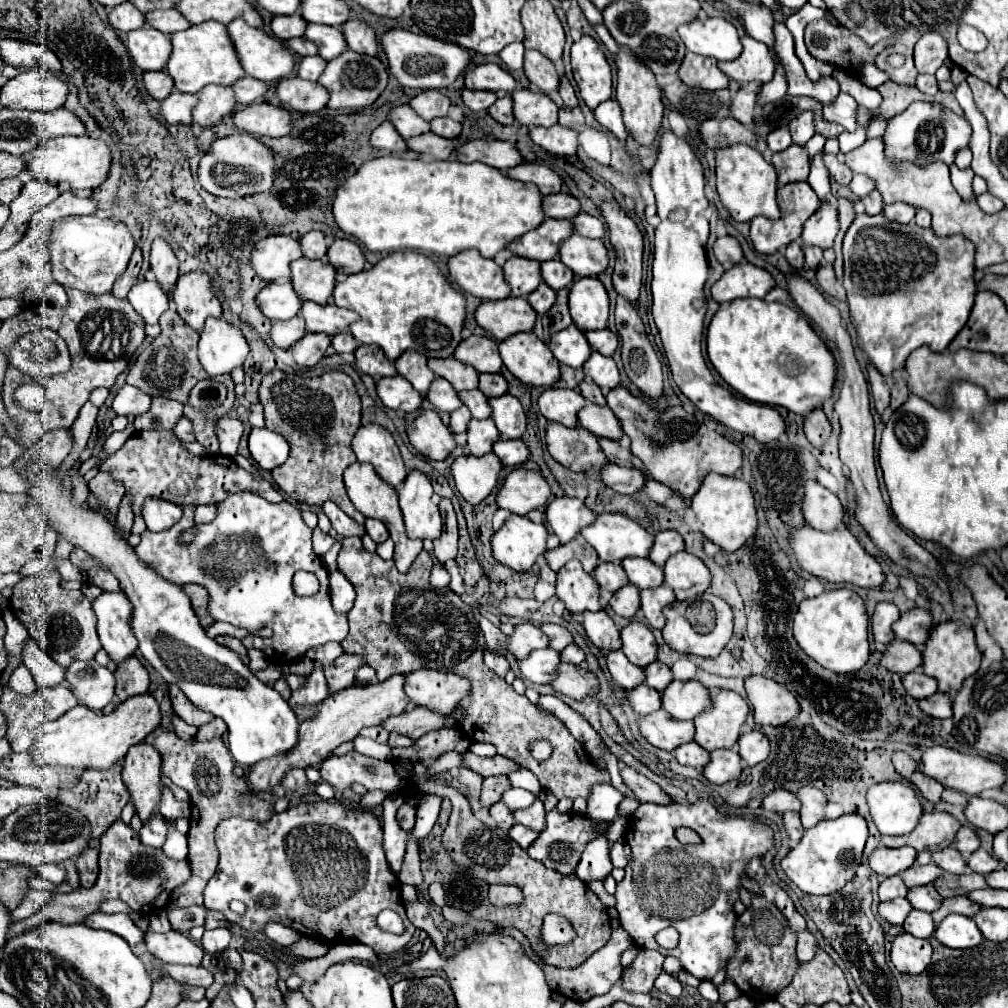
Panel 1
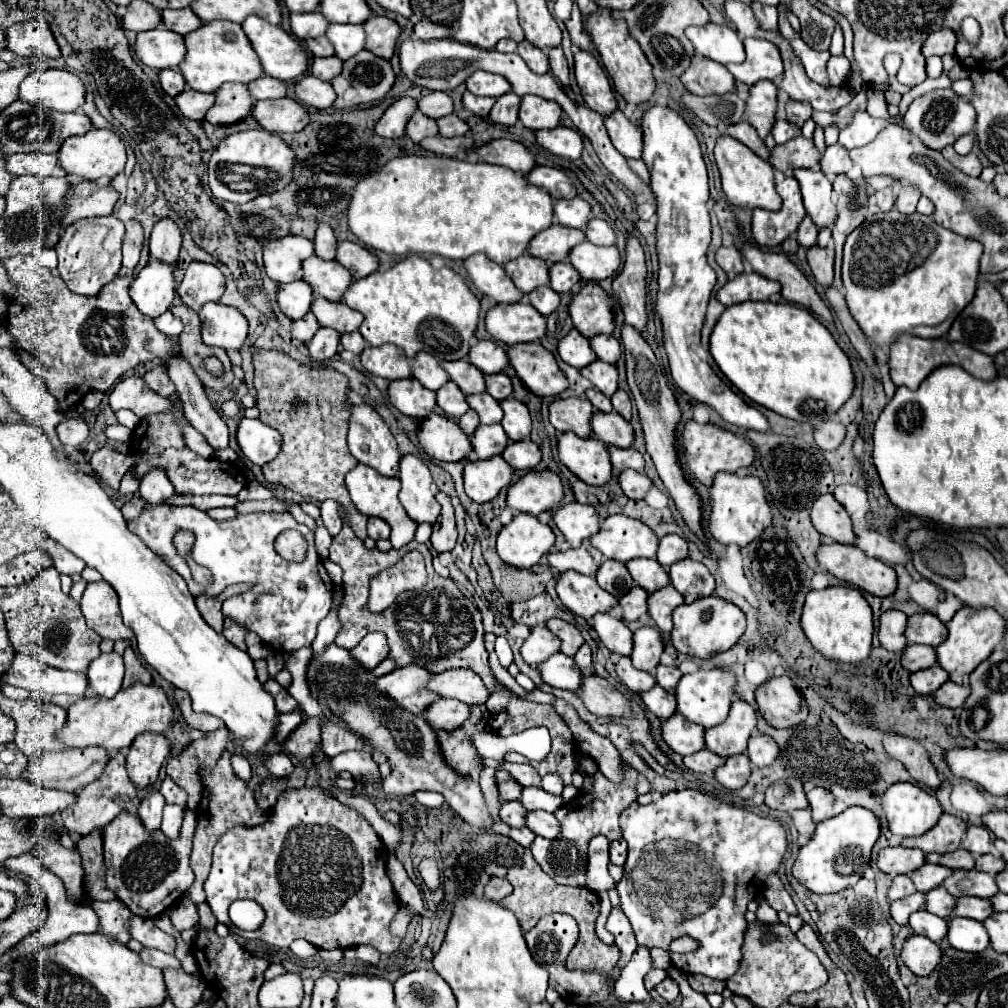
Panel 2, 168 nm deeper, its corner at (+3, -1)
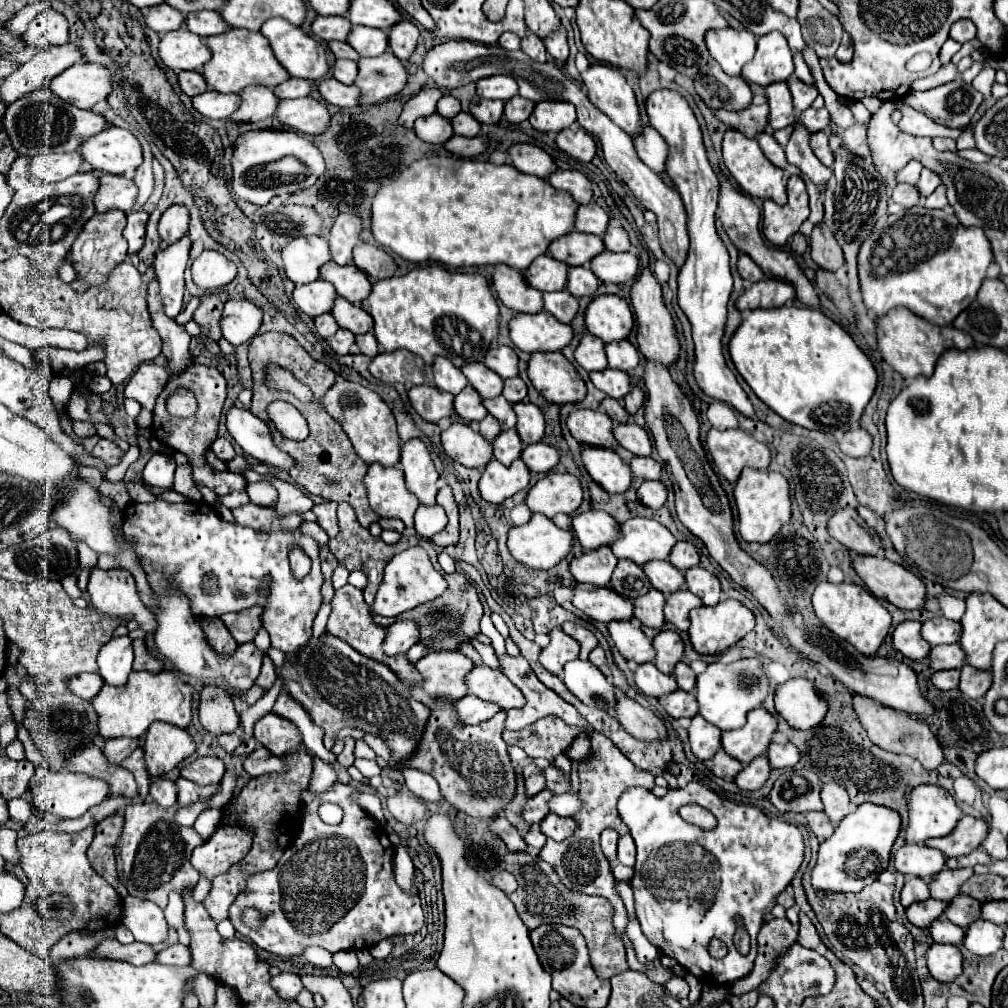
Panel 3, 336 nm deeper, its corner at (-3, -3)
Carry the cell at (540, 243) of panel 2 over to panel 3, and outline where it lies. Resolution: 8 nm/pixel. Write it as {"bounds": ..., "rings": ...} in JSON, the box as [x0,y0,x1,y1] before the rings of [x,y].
{"bounds":[548,231,606,267],"rings":[[[572,231],[572,233],[556,239],[548,247],[548,253],[554,259],[564,261],[570,267],[590,263],[590,259],[594,259],[602,251],[606,251],[606,247],[604,247],[604,241],[600,237],[578,233],[578,231]]]}

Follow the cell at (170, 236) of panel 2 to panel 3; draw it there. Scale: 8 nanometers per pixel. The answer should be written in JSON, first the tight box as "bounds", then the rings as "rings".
{"bounds":[158,205,188,245],"rings":[[[186,205],[168,207],[160,217],[158,231],[160,231],[160,237],[166,245],[184,237],[188,231],[188,209],[186,209]]]}

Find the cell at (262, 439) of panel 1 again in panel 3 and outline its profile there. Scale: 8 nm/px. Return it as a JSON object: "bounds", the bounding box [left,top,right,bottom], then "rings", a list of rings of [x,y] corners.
{"bounds":[226,407,294,471],"rings":[[[230,407],[226,413],[226,427],[244,453],[258,459],[260,463],[278,467],[282,471],[288,471],[294,465],[294,459],[274,445],[268,425],[248,409]]]}

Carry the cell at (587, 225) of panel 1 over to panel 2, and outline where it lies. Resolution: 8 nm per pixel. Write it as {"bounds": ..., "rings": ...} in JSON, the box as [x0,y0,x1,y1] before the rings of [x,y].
{"bounds":[584,219,616,245],"rings":[[[604,219],[588,221],[584,233],[586,233],[586,239],[594,245],[614,245],[614,241],[616,241],[612,227]]]}

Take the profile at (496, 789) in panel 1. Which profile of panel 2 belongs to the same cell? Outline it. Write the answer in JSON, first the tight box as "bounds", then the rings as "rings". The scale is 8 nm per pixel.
{"bounds":[496,769,522,801],"rings":[[[502,769],[496,771],[496,785],[498,785],[498,797],[500,797],[500,801],[520,799],[522,787],[516,781],[512,781],[512,777],[506,771],[502,771]]]}

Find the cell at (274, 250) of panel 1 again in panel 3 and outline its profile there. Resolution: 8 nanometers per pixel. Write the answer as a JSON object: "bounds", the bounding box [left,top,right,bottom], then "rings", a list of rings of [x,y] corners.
{"bounds":[282,237,332,285],"rings":[[[298,237],[282,249],[284,271],[296,285],[312,283],[320,277],[320,267],[332,261],[326,237]]]}

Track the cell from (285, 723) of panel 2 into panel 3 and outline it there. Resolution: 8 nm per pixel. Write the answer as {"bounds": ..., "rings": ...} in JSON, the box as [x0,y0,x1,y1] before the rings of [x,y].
{"bounds":[254,713,300,755],"rings":[[[266,713],[254,723],[254,737],[274,755],[286,755],[300,747],[298,729],[274,713]]]}

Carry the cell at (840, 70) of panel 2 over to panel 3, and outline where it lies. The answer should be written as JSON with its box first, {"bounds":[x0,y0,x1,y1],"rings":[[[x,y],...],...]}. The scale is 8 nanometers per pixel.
{"bounds":[836,33,852,63],"rings":[[[844,33],[842,43],[840,43],[838,51],[836,51],[836,59],[844,61],[844,63],[848,63],[852,59],[852,41],[850,41],[850,35],[846,35],[846,33]]]}

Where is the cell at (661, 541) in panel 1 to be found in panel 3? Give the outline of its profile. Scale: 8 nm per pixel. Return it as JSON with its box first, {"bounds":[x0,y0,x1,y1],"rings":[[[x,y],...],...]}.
{"bounds":[670,541,700,571],"rings":[[[678,541],[674,547],[672,547],[672,553],[670,553],[670,563],[680,569],[680,571],[686,571],[694,565],[700,563],[700,557],[694,549],[694,545],[686,543],[686,541]]]}

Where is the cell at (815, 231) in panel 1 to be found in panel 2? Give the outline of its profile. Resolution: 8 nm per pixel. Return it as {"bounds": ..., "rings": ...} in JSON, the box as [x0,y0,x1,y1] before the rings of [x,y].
{"bounds":[794,169,836,229],"rings":[[[796,169],[794,177],[800,183],[806,213],[812,217],[818,229],[832,227],[836,221],[836,205],[832,201],[832,183],[822,171]]]}

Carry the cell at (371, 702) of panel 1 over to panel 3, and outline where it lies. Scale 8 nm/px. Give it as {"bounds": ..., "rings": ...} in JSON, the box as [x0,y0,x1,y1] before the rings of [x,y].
{"bounds":[416,651,474,703],"rings":[[[432,651],[416,663],[416,669],[424,677],[422,691],[428,697],[444,695],[452,703],[468,693],[464,679],[472,667],[474,661],[460,651]]]}

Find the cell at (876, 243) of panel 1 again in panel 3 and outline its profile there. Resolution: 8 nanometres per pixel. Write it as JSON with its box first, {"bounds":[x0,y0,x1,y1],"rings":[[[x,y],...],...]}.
{"bounds":[858,207,992,325],"rings":[[[914,207],[898,215],[898,221],[876,229],[862,243],[858,255],[858,273],[864,305],[874,317],[886,315],[894,307],[908,307],[922,319],[934,325],[952,325],[960,311],[964,311],[974,299],[986,277],[986,269],[992,263],[992,247],[984,231],[978,227],[966,227],[958,223],[952,209],[926,209]]]}

